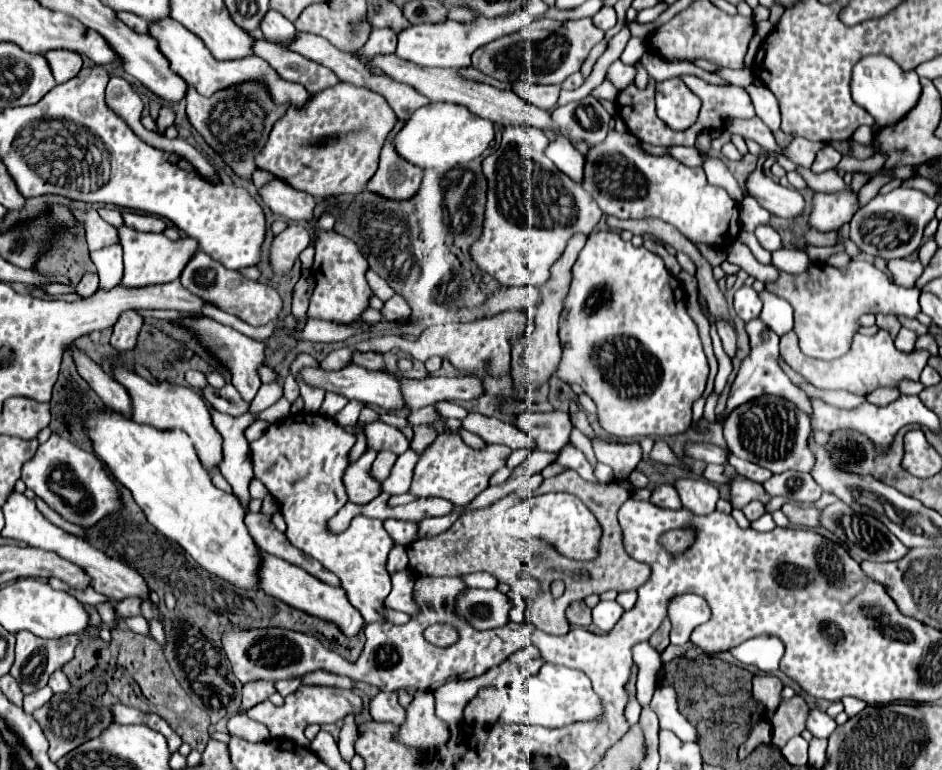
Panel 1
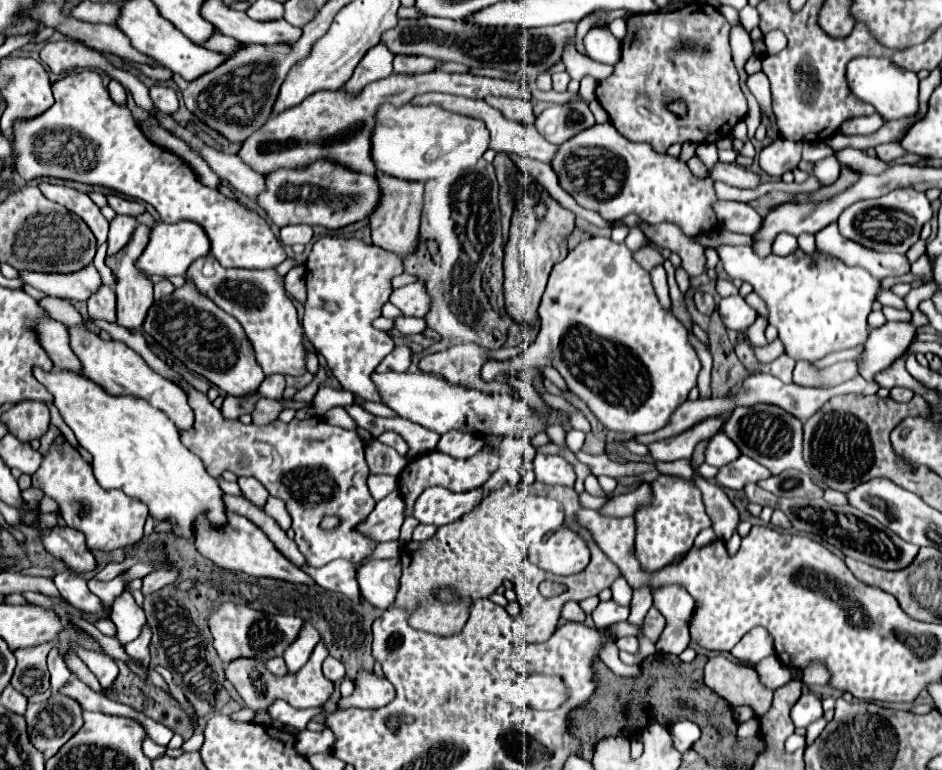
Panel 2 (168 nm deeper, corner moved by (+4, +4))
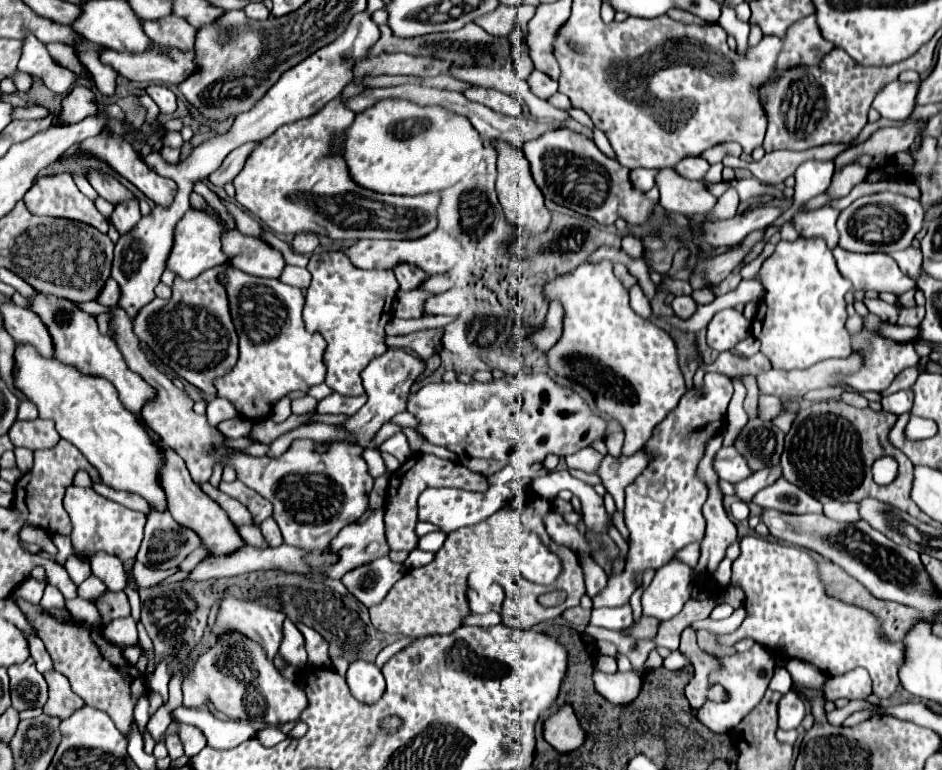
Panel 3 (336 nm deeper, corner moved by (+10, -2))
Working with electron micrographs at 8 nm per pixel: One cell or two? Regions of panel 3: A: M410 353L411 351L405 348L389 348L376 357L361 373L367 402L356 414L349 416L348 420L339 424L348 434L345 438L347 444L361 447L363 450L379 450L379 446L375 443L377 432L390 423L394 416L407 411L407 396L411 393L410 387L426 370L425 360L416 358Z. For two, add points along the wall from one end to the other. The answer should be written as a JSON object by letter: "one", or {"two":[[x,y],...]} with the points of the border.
{"A":"one"}

